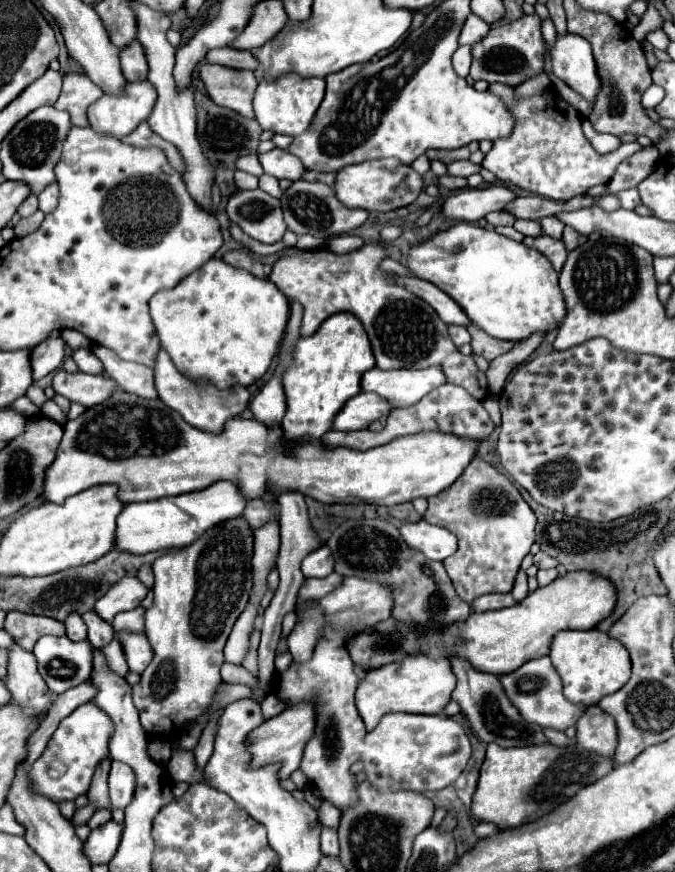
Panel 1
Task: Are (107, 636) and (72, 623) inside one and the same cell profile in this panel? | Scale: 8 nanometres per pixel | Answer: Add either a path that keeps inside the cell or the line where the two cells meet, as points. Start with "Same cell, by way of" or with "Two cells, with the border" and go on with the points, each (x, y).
Two cells, with the border (81, 615), (81, 618), (85, 621), (85, 624), (87, 625), (87, 640)

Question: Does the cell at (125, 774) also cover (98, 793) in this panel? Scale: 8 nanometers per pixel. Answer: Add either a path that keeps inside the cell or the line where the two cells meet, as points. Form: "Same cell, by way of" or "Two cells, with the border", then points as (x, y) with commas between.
Two cells, with the border (110, 809), (108, 777), (110, 772), (111, 760)

